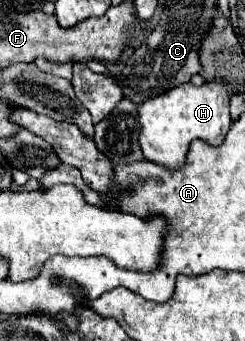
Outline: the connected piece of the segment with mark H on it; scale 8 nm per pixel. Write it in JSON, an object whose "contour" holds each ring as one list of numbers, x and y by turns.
{"contour":[[193,83,179,85,167,93,161,93,139,105,139,147,147,161,163,167,177,169,185,163,191,141,201,139,213,147,221,145,229,127,229,95,221,83,205,83,195,87]]}

